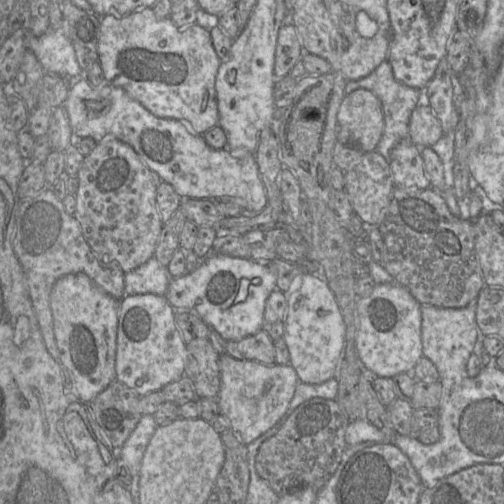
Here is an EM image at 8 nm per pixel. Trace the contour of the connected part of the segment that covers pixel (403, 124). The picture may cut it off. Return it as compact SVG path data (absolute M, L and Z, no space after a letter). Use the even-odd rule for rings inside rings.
M383 61L369 75L361 79L347 81L345 93L348 94L361 88L374 93L381 102L384 115L384 130L375 151L388 160L391 150L402 140L409 138L410 115L417 106L418 99L421 96L420 91L424 90L412 88L397 81L394 78L392 67L388 61Z

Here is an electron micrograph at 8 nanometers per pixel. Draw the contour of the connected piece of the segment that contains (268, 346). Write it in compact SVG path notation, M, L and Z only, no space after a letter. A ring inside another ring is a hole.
M263 330L240 341L227 341L226 354L238 360L257 361L262 364L275 363L273 340Z

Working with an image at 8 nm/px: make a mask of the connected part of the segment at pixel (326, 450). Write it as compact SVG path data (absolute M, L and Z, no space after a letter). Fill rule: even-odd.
M312 398L303 402L279 431L261 444L255 460L258 475L278 495L301 487L320 489L339 466L347 447L345 432L349 423L335 399Z

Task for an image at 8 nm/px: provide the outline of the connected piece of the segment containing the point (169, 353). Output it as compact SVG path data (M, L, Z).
M135 294L119 301L115 380L139 395L161 390L184 376L186 343L175 324L175 309L164 296Z

